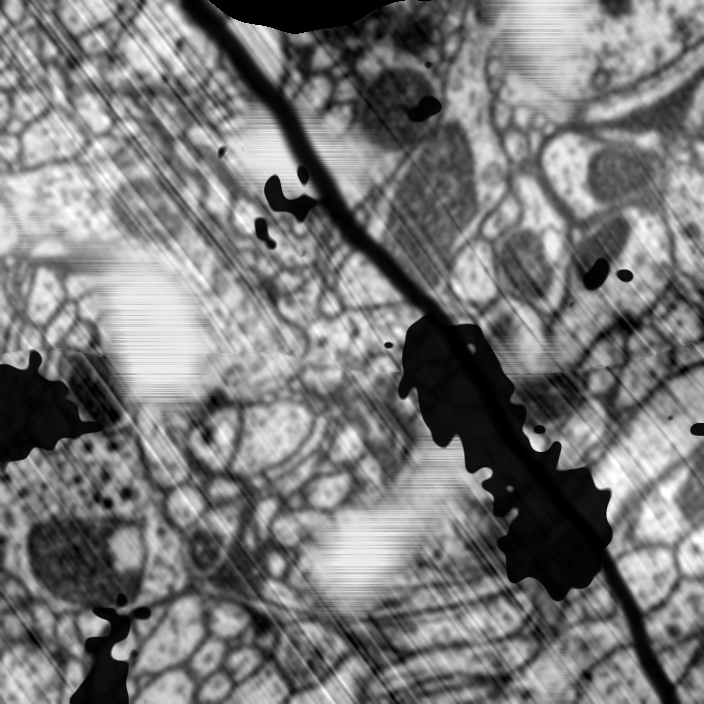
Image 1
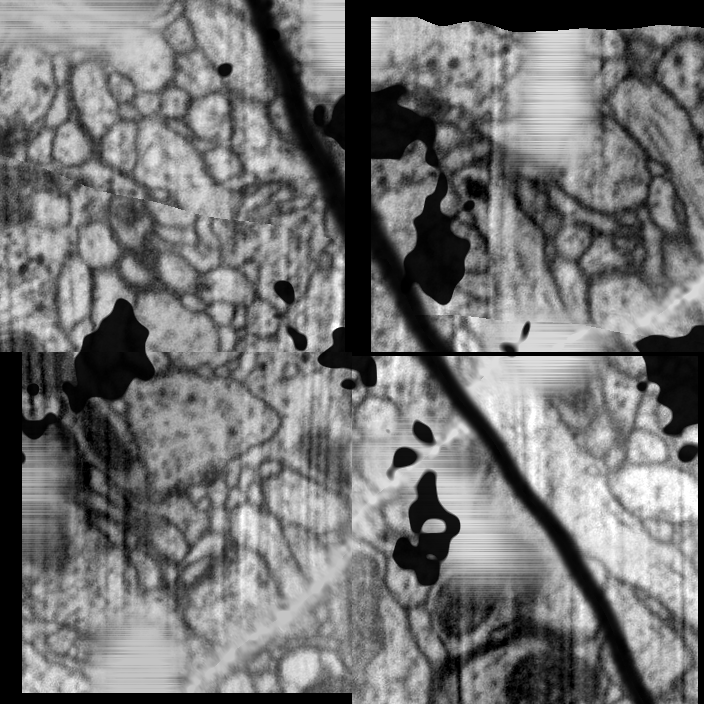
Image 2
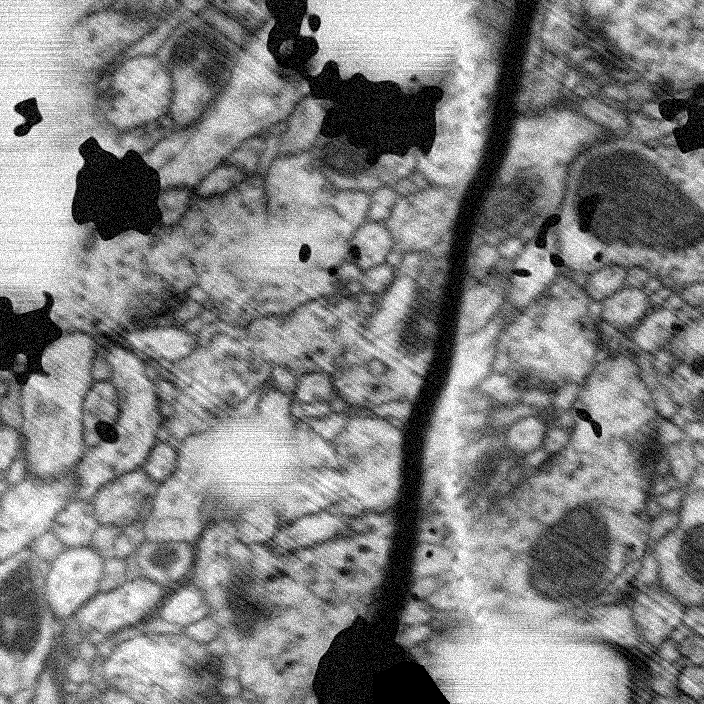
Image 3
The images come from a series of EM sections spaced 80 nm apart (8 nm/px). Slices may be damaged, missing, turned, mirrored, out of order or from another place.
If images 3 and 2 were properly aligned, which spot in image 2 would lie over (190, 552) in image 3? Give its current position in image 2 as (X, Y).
(124, 170)

